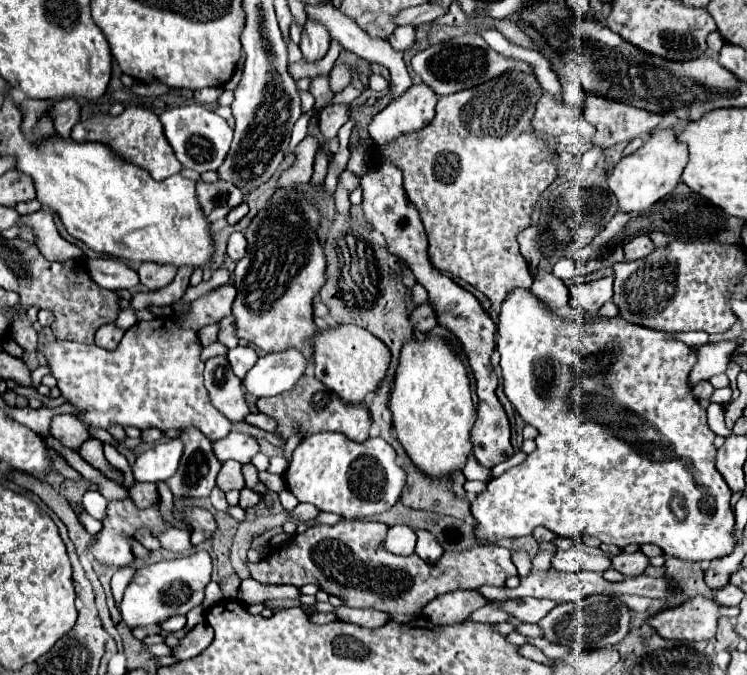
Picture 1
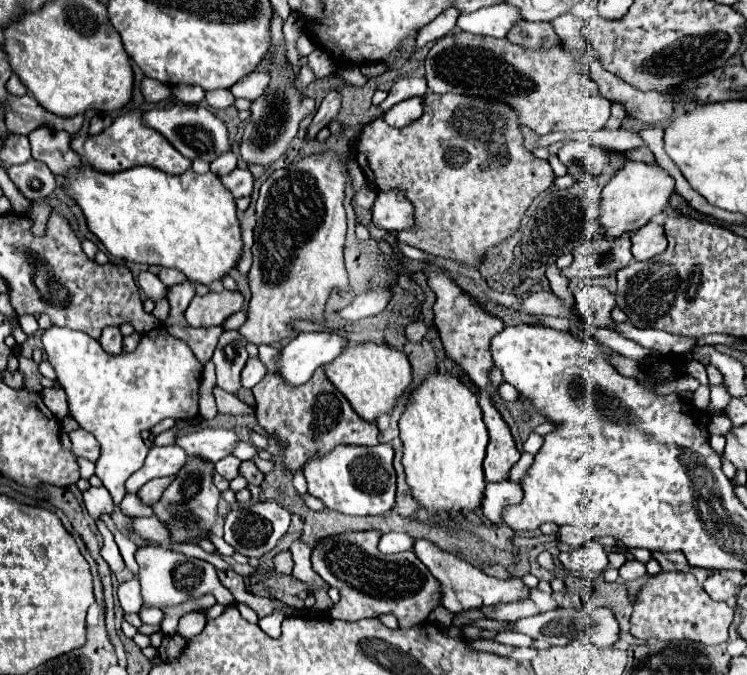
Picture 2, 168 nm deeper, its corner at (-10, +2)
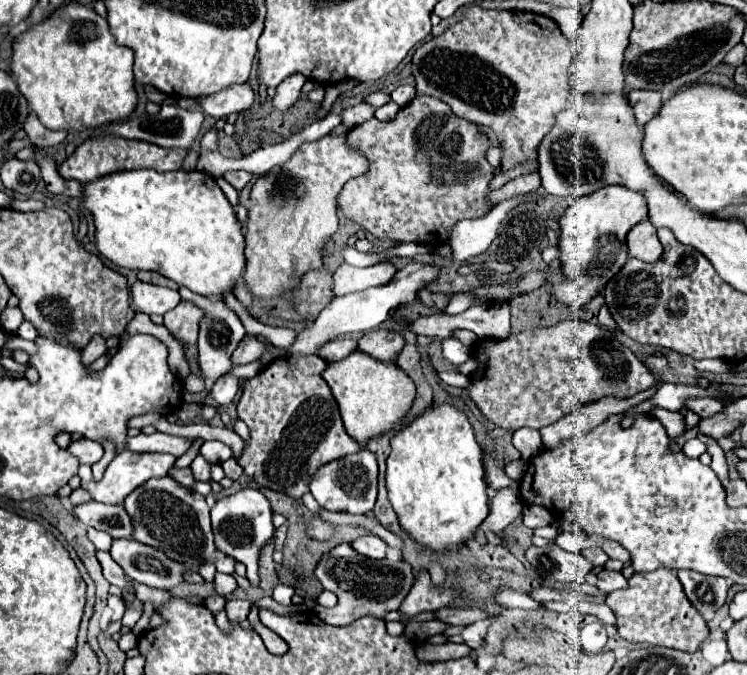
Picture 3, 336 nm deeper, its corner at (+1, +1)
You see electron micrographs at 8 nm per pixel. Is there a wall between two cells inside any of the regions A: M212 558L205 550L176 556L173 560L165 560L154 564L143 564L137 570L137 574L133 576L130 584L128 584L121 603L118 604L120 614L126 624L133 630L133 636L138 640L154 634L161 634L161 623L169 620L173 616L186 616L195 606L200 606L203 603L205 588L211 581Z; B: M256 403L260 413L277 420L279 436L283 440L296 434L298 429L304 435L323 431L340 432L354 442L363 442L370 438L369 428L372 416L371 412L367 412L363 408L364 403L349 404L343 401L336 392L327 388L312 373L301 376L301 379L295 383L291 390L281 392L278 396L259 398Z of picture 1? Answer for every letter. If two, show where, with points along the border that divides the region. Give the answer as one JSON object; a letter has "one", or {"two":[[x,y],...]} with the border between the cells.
{"A":{"two":[[159,625],[149,624],[131,628]]},"B":"one"}

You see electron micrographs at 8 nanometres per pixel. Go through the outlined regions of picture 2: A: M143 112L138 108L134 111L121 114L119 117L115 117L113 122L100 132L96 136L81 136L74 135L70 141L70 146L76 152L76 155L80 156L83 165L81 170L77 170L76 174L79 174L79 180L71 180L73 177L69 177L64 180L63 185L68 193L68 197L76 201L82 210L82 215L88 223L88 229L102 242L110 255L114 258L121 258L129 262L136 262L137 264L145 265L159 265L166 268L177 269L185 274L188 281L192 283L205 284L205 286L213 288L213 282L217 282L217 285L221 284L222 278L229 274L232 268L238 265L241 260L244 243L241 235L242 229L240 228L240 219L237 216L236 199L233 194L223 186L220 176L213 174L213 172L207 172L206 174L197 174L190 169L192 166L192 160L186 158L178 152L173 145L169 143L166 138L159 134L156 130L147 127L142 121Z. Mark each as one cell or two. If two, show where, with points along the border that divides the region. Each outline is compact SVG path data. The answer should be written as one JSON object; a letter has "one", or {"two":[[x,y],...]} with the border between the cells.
{"A":{"two":[[83,165],[105,172],[120,171],[135,165],[151,165],[173,174],[189,169]]}}

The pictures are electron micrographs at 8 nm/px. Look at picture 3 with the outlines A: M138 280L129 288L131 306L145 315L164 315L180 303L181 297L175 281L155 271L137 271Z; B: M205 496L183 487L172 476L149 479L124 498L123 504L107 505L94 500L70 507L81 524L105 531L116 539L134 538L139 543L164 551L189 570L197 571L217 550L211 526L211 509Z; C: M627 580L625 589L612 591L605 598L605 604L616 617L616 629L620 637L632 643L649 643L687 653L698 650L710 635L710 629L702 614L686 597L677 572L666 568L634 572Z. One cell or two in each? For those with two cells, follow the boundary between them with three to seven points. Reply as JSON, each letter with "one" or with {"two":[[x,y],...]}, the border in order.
{"A":{"two":[[138,280],[158,285],[178,290]]},"B":{"two":[[123,504],[123,509],[132,522],[132,537]]},"C":"one"}

